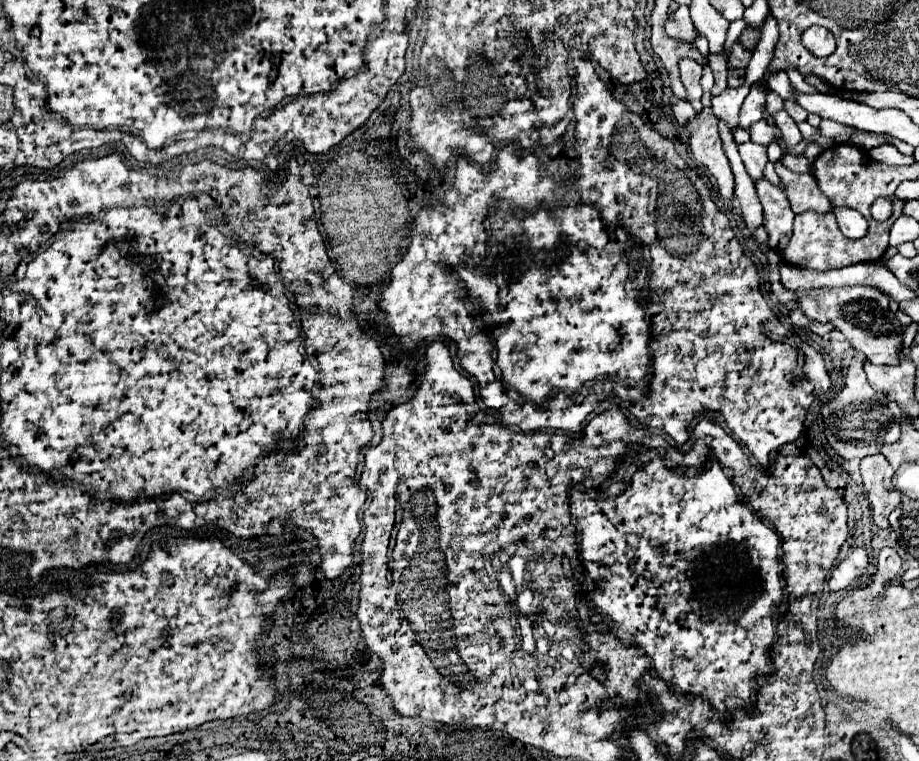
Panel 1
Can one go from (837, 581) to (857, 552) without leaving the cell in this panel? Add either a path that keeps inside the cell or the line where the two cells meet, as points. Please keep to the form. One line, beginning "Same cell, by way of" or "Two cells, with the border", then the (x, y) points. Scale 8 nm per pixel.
Same cell, by way of (849, 567)

